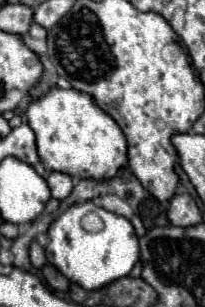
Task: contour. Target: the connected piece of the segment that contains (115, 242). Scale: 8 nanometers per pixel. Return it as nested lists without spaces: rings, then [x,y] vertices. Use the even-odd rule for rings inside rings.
[[[93,201],[69,207],[59,219],[51,223],[49,245],[45,251],[47,251],[47,261],[53,263],[69,281],[81,285],[83,289],[99,289],[115,279],[127,277],[133,265],[139,261],[139,243],[131,221],[93,205]],[[97,215],[99,215],[99,225],[96,219],[96,227],[93,228],[94,218],[90,217]]]

